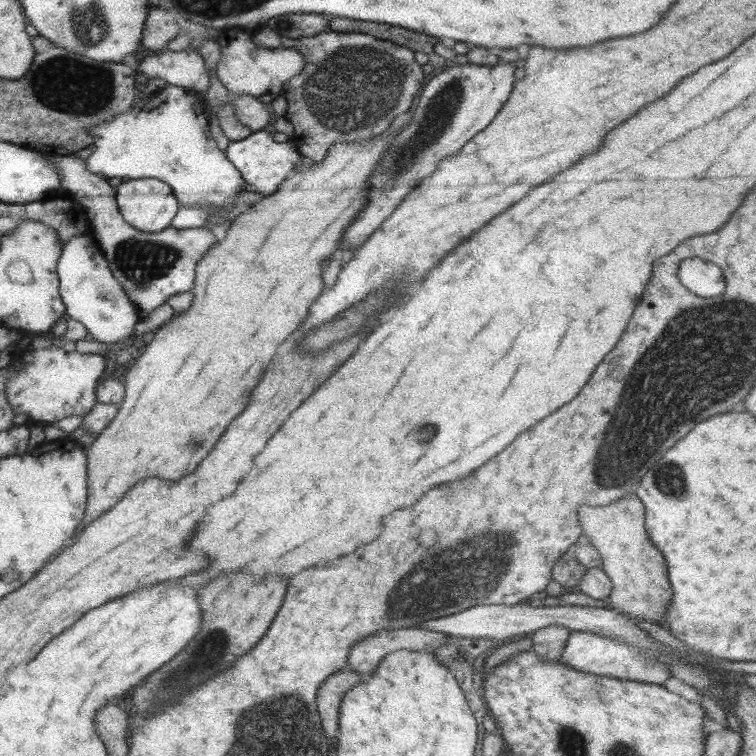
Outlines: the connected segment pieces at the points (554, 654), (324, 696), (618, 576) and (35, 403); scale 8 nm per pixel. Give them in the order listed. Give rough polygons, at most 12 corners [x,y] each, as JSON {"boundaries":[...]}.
{"boundaries":[[[560,625],[531,635],[531,650],[558,662],[571,631]],[[351,670],[326,678],[316,704],[328,738],[338,736],[340,698],[361,680]],[[635,493],[580,505],[610,608],[662,624],[670,582]],[[18,347],[15,415],[53,424],[98,408],[102,354]]]}

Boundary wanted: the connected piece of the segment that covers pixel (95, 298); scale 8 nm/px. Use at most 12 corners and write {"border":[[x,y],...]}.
{"border":[[92,236],[63,244],[66,318],[110,346],[140,314]]}

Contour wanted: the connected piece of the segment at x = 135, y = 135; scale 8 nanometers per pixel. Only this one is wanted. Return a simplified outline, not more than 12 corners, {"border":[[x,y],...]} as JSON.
{"border":[[167,84],[90,128],[92,174],[156,178],[207,228],[244,209],[204,94]]}

